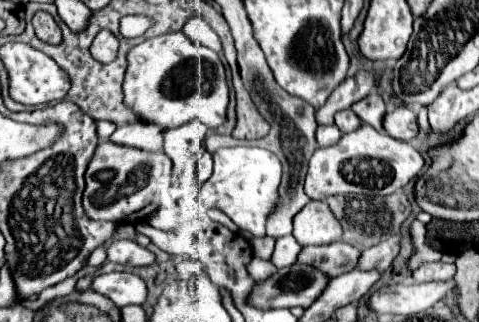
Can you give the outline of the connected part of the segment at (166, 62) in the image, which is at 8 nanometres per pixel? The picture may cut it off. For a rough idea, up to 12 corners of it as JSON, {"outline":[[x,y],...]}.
{"outline":[[183,32],[127,54],[125,104],[177,128],[227,120],[225,66]]}

